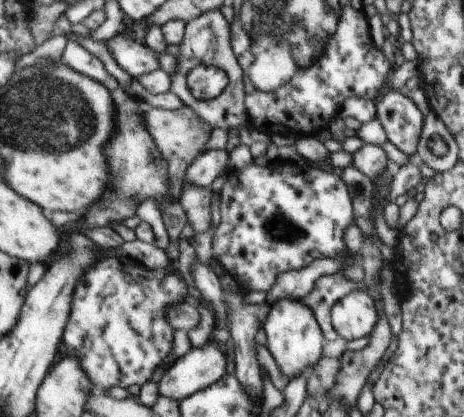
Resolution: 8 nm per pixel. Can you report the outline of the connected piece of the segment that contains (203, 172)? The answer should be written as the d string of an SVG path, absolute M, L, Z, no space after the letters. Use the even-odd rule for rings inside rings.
M207 149L198 159L194 160L185 174L180 186L183 183L194 187L207 188L211 182L219 176L224 169L227 169L228 154L224 150Z

